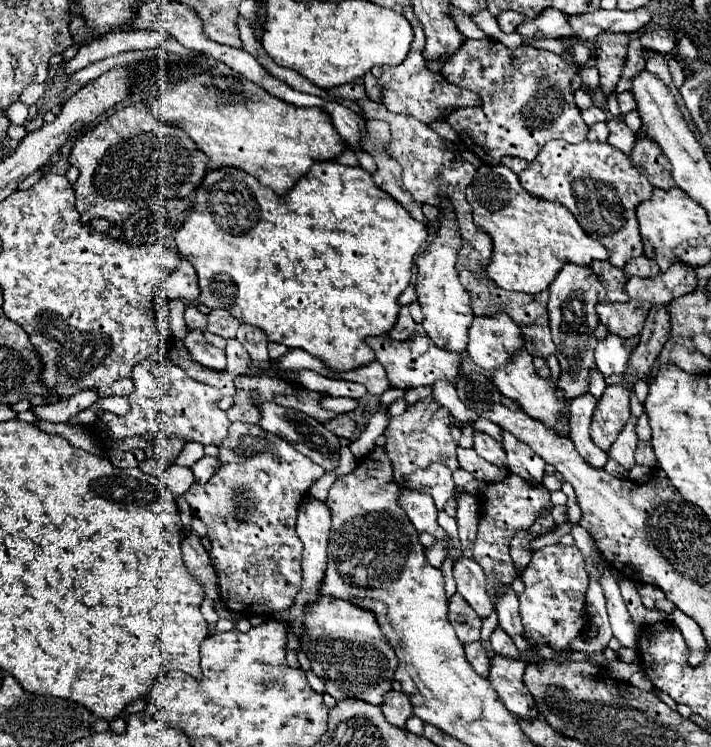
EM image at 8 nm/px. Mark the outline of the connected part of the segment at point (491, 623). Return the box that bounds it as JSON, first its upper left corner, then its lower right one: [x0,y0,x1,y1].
[480,612,497,642]

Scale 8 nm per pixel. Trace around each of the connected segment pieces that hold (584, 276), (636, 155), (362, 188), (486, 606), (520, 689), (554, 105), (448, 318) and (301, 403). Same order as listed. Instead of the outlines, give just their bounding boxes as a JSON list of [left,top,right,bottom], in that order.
[[549,264,605,402],[631,138,675,190],[175,162,427,374],[453,556,493,620],[489,656,539,722],[441,38,589,166],[417,216,473,352],[227,374,339,424]]

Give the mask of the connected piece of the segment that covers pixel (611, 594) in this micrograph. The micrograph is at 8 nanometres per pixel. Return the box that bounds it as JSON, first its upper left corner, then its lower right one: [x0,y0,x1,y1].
[599,564,637,648]

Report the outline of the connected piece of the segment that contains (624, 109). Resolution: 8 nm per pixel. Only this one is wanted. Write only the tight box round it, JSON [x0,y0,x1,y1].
[617,92,635,114]

